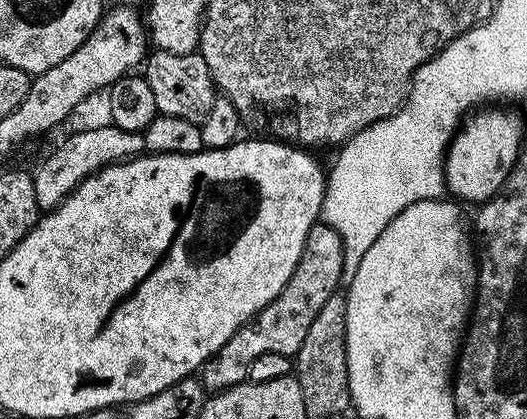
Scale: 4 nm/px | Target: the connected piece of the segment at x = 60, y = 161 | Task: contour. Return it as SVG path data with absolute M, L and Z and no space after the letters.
M113 124L95 126L92 130L79 130L71 134L36 170L33 170L33 188L37 191L40 211L50 212L69 197L91 174L104 166L130 160L144 153L143 135L137 130L122 130Z

